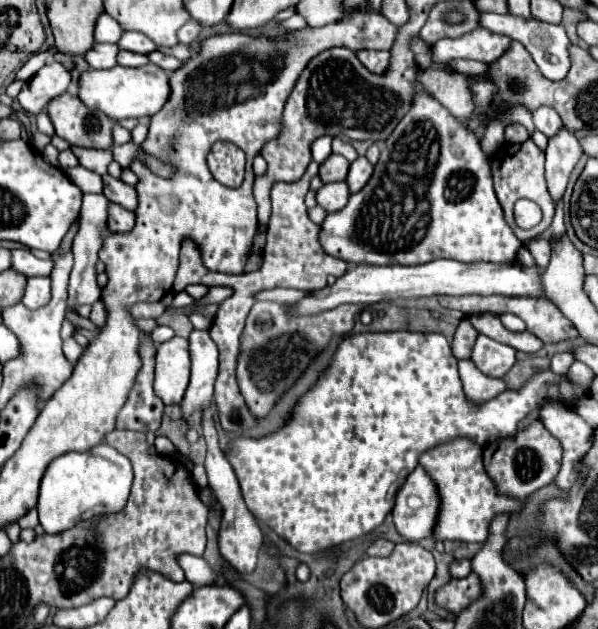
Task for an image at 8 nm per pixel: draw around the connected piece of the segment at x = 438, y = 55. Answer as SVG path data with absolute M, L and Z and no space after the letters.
M478 27L472 33L458 38L442 38L432 49L432 60L440 64L448 64L453 59L474 59L490 65L494 59L502 57L512 45L512 39L506 35L498 35Z

